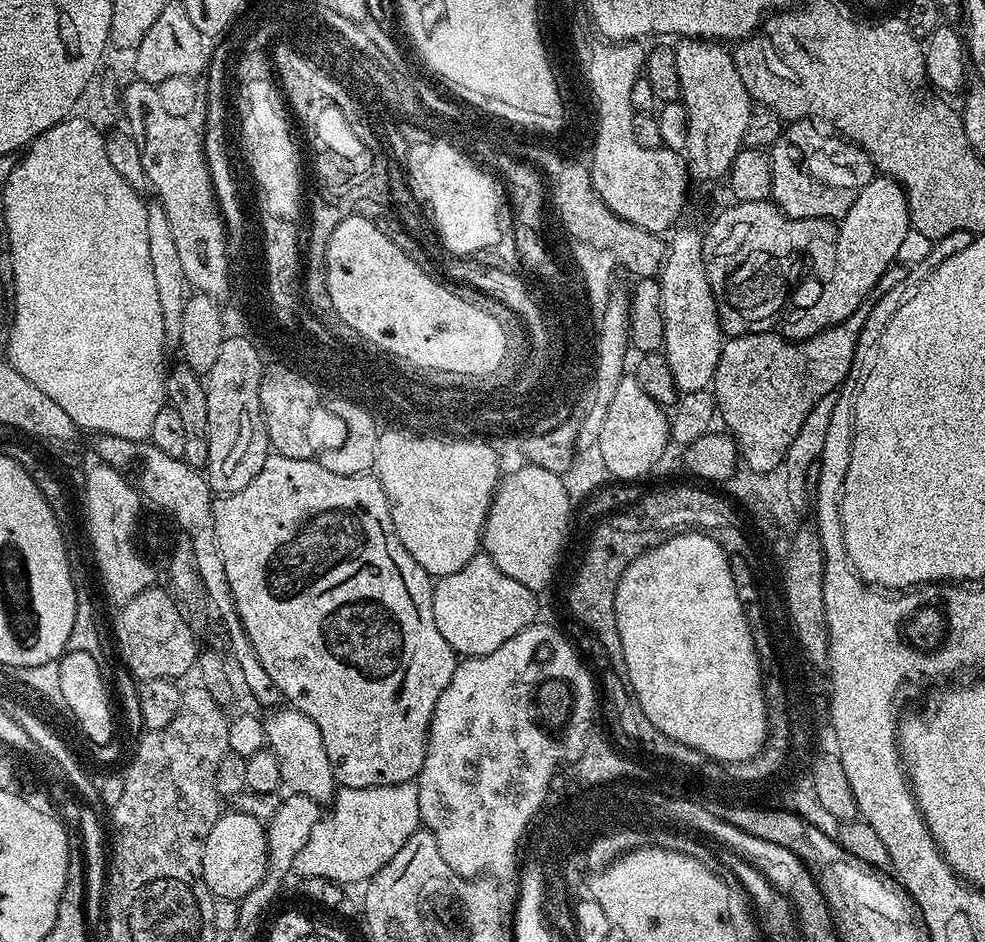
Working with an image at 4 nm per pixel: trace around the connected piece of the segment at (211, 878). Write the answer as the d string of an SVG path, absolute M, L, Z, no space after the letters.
M225 811L214 822L202 850L202 874L213 897L239 902L262 882L268 872L268 834L265 825L250 814Z

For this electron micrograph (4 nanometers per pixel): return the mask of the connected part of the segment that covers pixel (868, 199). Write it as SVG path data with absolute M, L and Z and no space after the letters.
M873 175L872 181L856 193L854 206L850 206L850 210L839 221L836 233L834 274L829 280L823 281L824 289L817 294L816 301L809 308L800 308L797 312L789 314L788 321L785 322L784 329L782 329L784 339L805 340L811 336L817 336L819 332L825 332L830 326L840 324L846 318L850 318L850 314L854 314L854 310L865 307L866 301L876 292L878 278L882 278L882 274L886 274L888 267L896 263L898 245L901 244L902 238L906 238L909 227L908 199L904 193L904 187L891 176Z

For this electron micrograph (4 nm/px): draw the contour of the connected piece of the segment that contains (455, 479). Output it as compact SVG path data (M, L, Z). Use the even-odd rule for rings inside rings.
M392 430L381 431L376 437L374 475L388 499L394 530L414 562L418 562L418 566L422 566L422 570L426 570L433 578L449 576L454 574L454 570L462 570L462 566L466 566L466 562L470 562L470 558L481 551L484 523L498 483L495 472L492 452L477 444L446 445L428 443L428 440L407 440Z

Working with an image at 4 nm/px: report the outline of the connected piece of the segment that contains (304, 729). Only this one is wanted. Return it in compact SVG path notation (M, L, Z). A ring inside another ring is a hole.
M291 706L273 709L264 723L265 741L278 758L280 780L293 795L306 796L324 806L335 799L338 785L322 742L321 731L312 719Z

